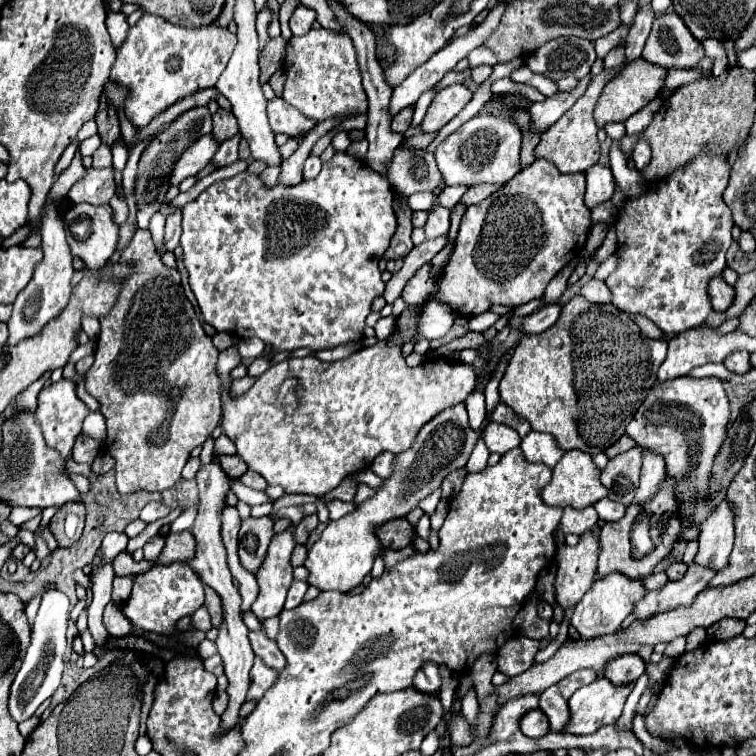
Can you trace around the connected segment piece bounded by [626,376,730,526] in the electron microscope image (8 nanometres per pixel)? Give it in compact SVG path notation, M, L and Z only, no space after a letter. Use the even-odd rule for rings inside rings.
M680 376L668 382L656 382L654 388L650 388L644 404L638 408L634 420L626 428L626 434L632 436L638 446L652 448L664 456L666 474L676 478L684 526L690 526L692 522L702 524L712 512L708 508L712 496L706 492L708 478L712 460L726 438L728 420L730 408L720 378Z

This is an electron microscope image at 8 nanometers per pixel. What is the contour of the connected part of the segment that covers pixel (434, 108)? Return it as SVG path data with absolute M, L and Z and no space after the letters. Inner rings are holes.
M452 84L452 86L446 86L442 88L428 112L426 112L426 118L422 122L422 128L424 132L438 132L442 126L446 126L468 102L472 100L472 92L464 86L464 84Z

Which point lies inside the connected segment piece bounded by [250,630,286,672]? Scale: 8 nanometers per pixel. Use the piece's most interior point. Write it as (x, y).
(262, 645)

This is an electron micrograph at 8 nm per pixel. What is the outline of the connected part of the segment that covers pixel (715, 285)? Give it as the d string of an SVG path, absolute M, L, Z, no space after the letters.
M714 276L714 280L710 280L708 292L710 292L712 308L718 312L724 312L734 300L734 288L730 284L726 284L722 276Z

